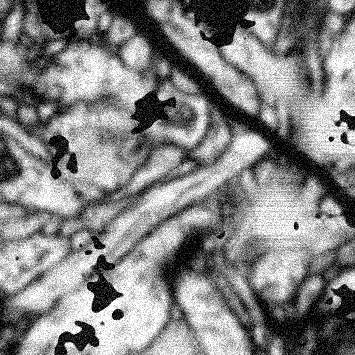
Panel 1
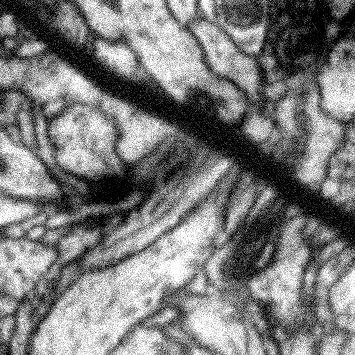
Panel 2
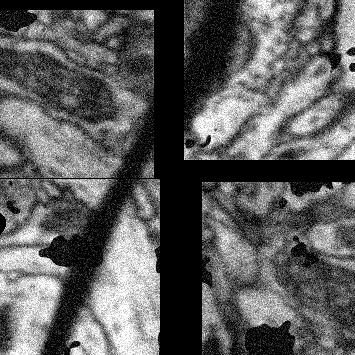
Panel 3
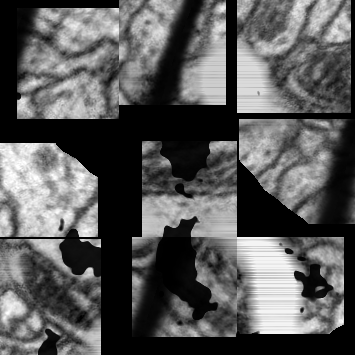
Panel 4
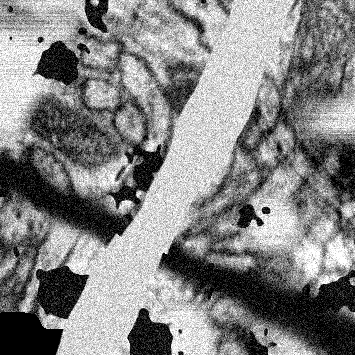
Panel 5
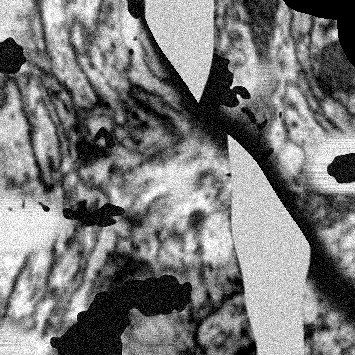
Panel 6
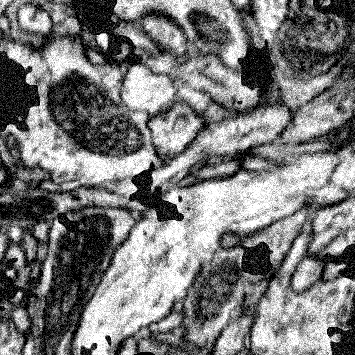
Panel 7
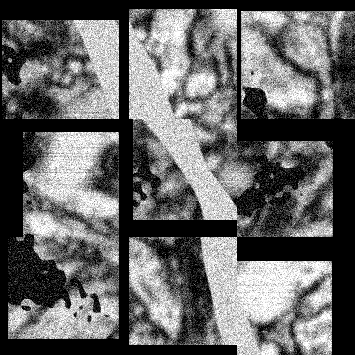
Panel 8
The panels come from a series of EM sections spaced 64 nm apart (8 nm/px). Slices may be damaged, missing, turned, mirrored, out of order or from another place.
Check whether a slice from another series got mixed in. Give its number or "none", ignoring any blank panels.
6

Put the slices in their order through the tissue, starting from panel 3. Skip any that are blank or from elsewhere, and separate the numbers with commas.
3, 7, 4, 5, 2, 1, 8

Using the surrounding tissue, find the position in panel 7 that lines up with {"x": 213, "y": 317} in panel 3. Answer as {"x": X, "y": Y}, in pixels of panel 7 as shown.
{"x": 329, "y": 147}

